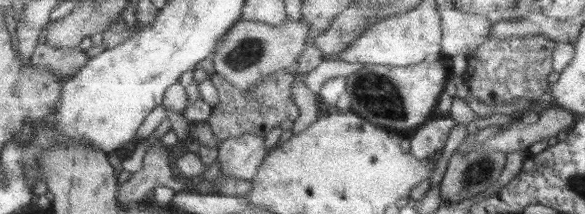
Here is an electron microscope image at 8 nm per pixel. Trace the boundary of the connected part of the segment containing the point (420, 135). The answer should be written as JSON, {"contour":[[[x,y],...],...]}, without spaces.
{"contour":[[[441,115],[439,118],[424,121],[414,130],[410,131],[410,153],[418,160],[430,157],[434,152],[442,150],[447,140],[447,133],[455,123],[452,117]]]}

